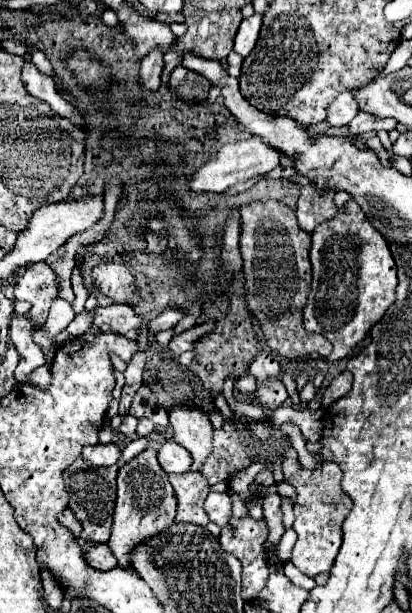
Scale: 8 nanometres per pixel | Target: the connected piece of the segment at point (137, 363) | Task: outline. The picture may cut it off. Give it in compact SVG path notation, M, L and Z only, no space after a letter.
M135 354L133 360L127 364L127 370L125 370L127 382L123 386L123 394L119 400L119 414L121 416L125 416L129 412L129 404L133 400L133 394L143 384L143 368L145 368L145 356L143 354Z

